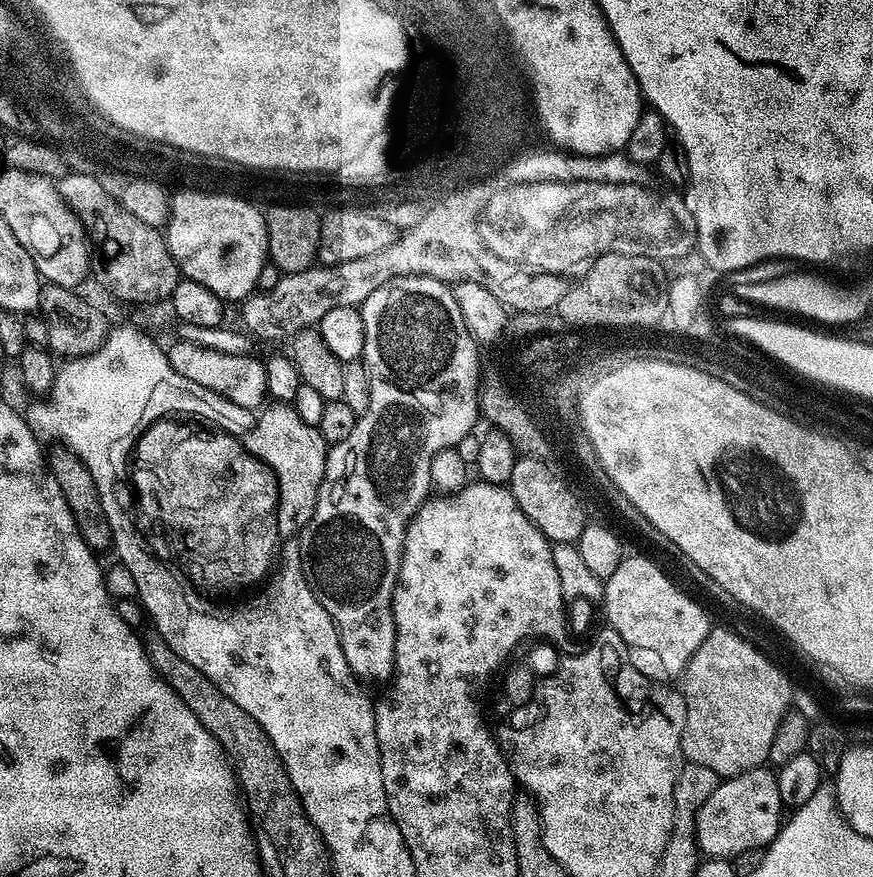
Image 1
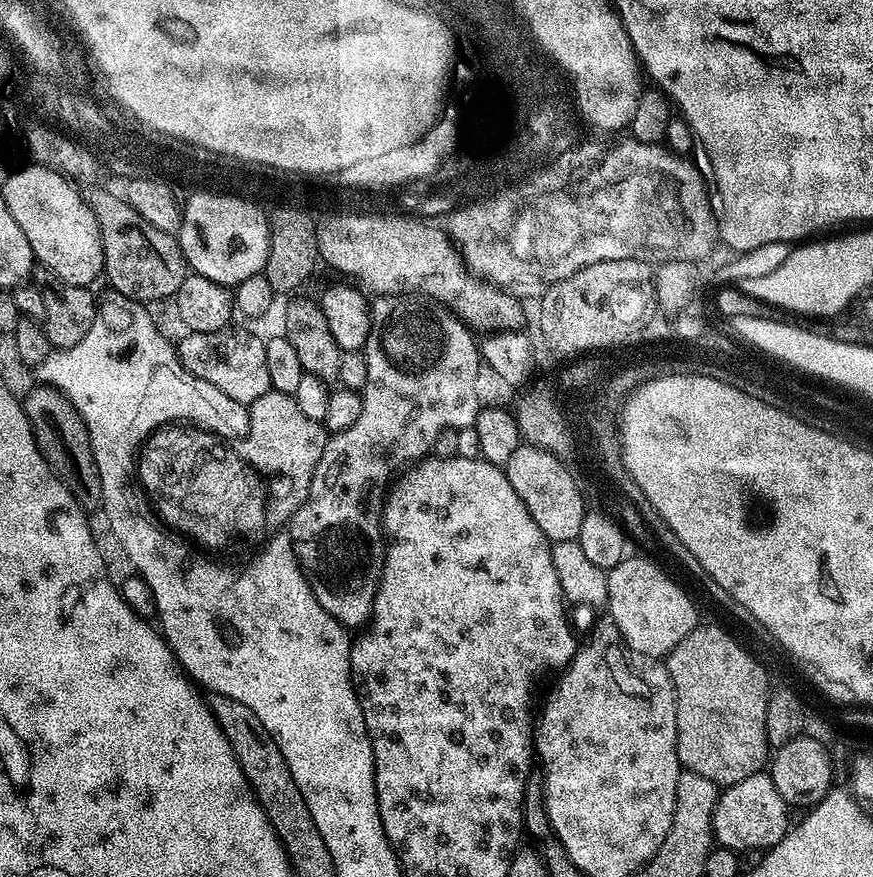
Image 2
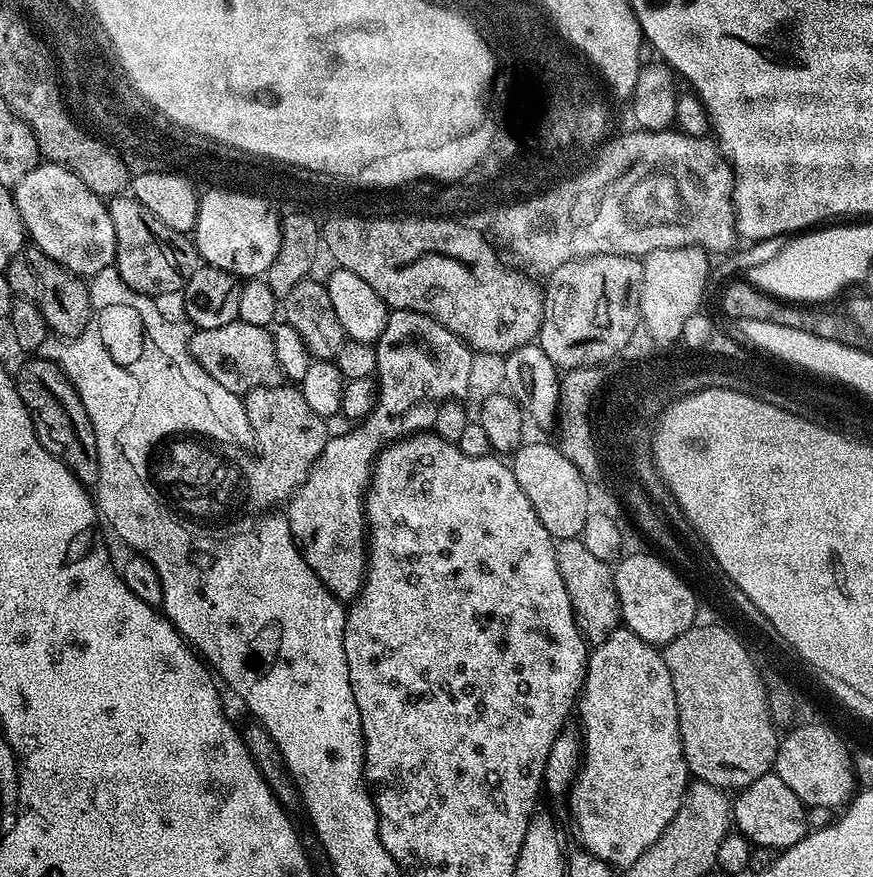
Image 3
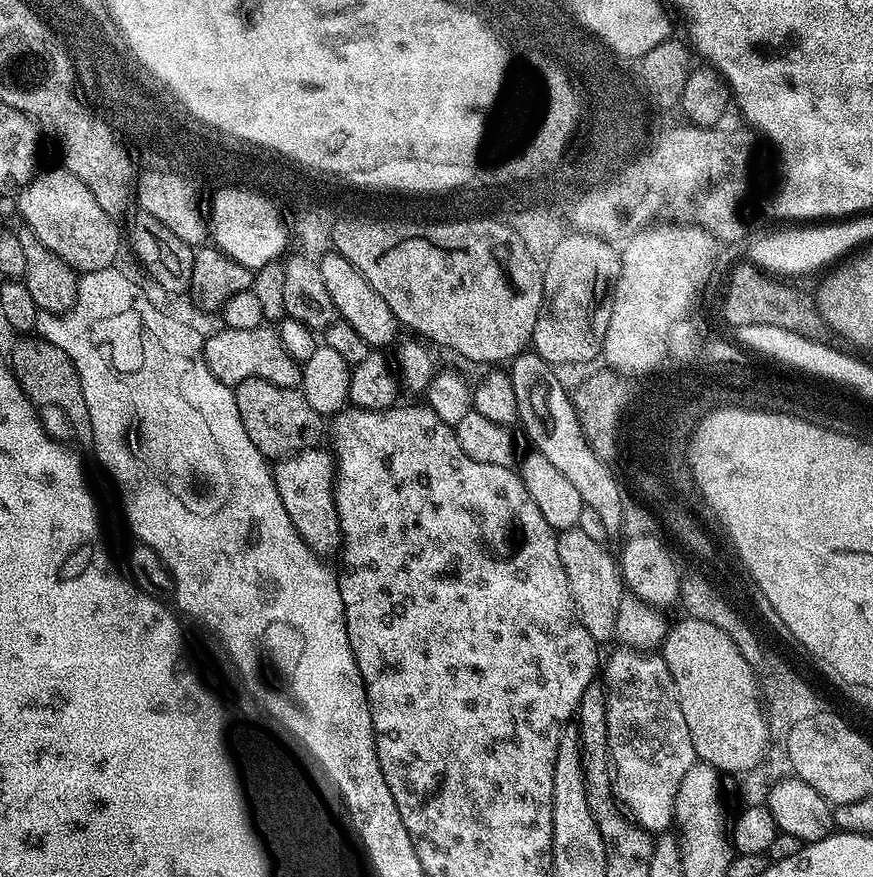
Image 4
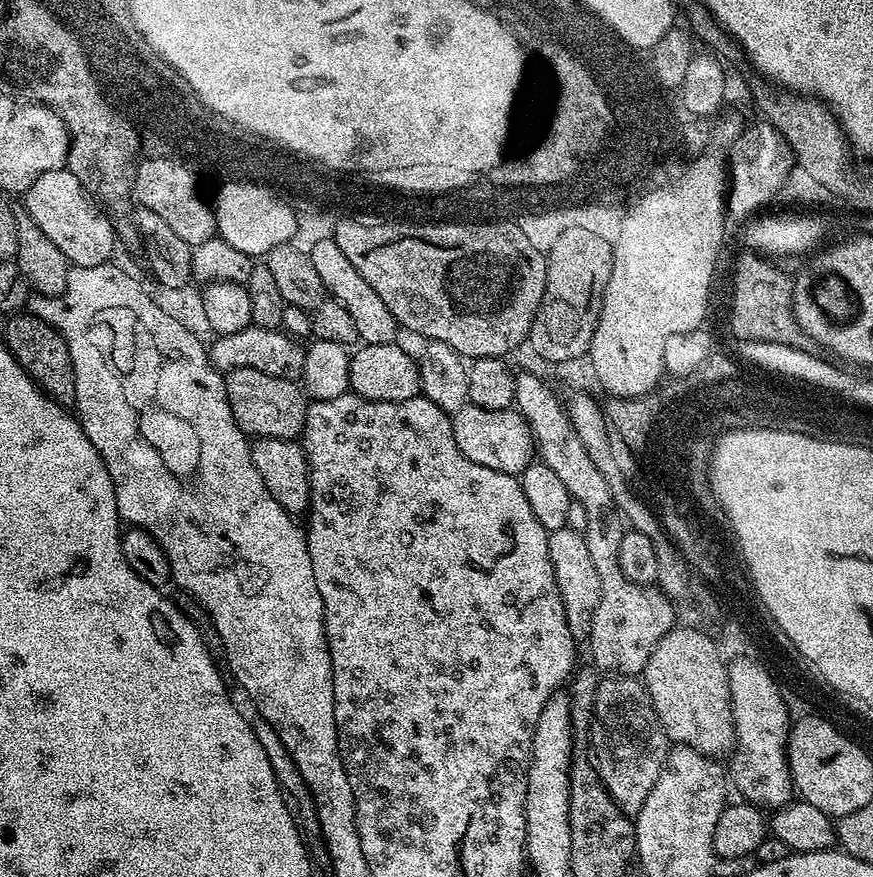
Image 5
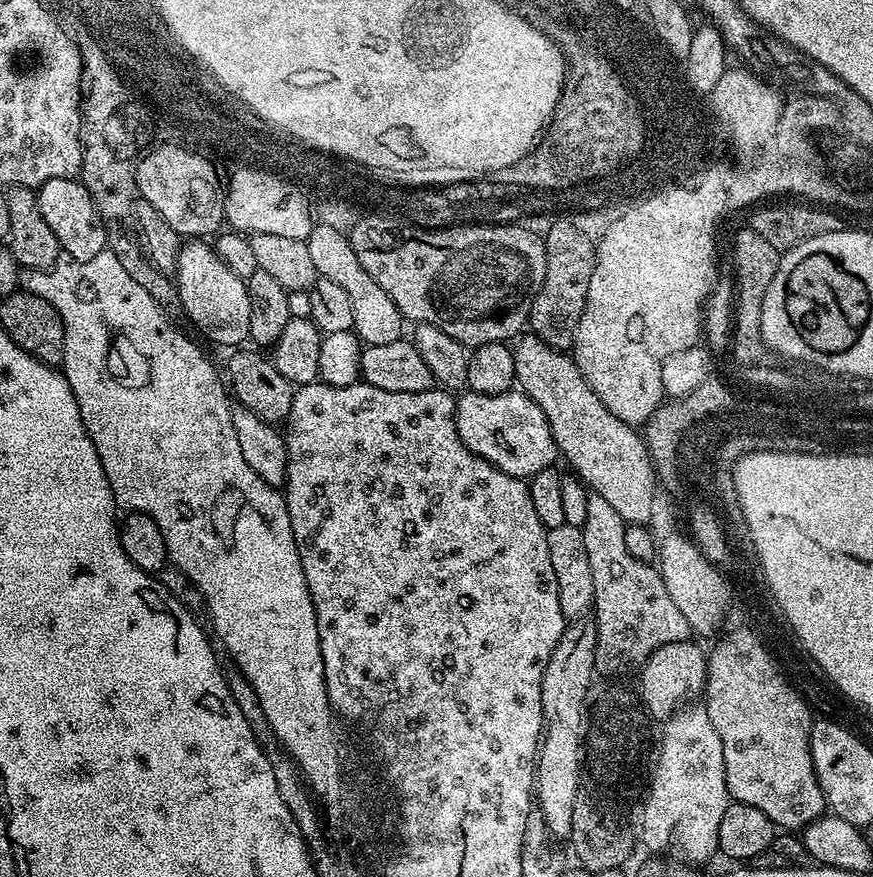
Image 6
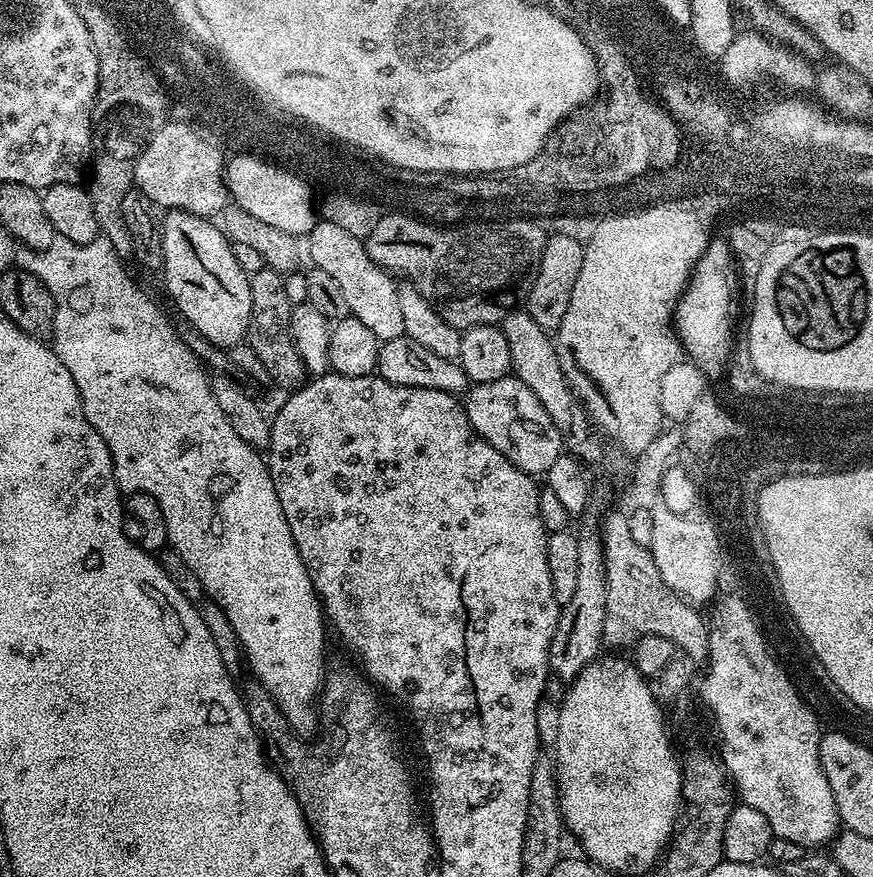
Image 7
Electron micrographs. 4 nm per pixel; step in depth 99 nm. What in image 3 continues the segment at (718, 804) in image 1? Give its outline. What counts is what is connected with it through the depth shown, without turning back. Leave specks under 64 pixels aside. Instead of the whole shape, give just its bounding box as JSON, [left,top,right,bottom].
[730,771,806,850]

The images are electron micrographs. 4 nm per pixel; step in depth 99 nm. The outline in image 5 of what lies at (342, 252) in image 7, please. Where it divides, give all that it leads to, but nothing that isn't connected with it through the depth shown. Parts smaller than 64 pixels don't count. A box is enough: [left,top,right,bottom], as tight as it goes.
[310,238,398,344]

